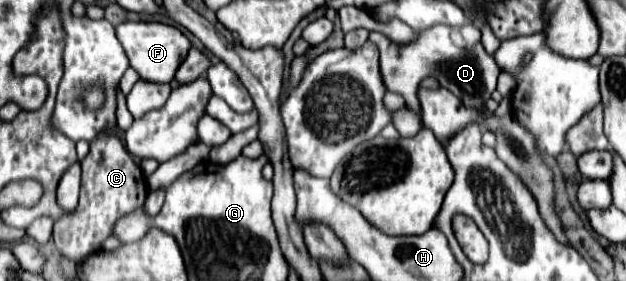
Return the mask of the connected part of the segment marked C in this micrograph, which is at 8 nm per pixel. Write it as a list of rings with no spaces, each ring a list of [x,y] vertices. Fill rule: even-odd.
[[[107,128],[99,132],[95,140],[91,140],[91,150],[85,156],[85,160],[81,160],[81,168],[83,168],[83,174],[81,174],[79,206],[69,216],[67,214],[61,216],[53,228],[57,250],[73,262],[79,262],[91,252],[99,250],[99,244],[111,236],[111,228],[115,220],[135,210],[141,202],[141,196],[145,200],[143,172],[133,162],[131,154],[119,140],[115,128]],[[139,182],[143,182],[143,192],[139,192],[139,186],[141,186]]]

